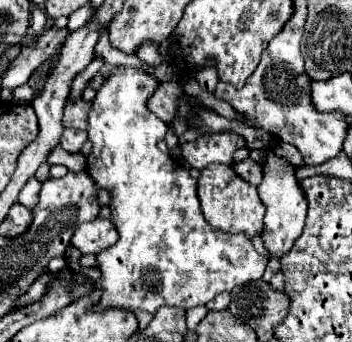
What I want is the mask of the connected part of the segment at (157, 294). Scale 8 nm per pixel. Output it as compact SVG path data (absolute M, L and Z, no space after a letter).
M118 66L96 92L90 110L88 138L92 142L92 152L86 160L86 172L98 190L110 192L110 220L118 230L118 242L96 254L96 268L100 270L98 280L82 272L74 272L74 280L80 280L78 284L92 284L94 290L100 290L100 300L92 310L122 308L126 312L144 310L150 314L156 314L160 306L188 310L214 300L220 292L230 292L250 280L260 280L268 264L268 258L254 250L246 234L240 232L234 236L210 226L204 220L200 200L196 196L196 180L182 168L176 172L172 158L158 150L156 144L164 138L164 122L146 108L146 100L156 88L158 80L154 76L136 68Z

